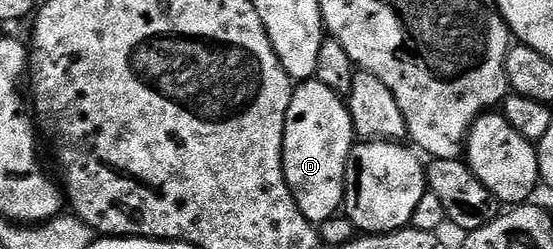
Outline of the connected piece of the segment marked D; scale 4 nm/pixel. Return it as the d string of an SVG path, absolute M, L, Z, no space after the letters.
M316 77L298 82L287 109L285 140L283 141L283 173L289 192L295 197L295 205L311 224L318 225L336 216L345 202L345 166L347 157L355 146L355 132L346 100L336 95Z

